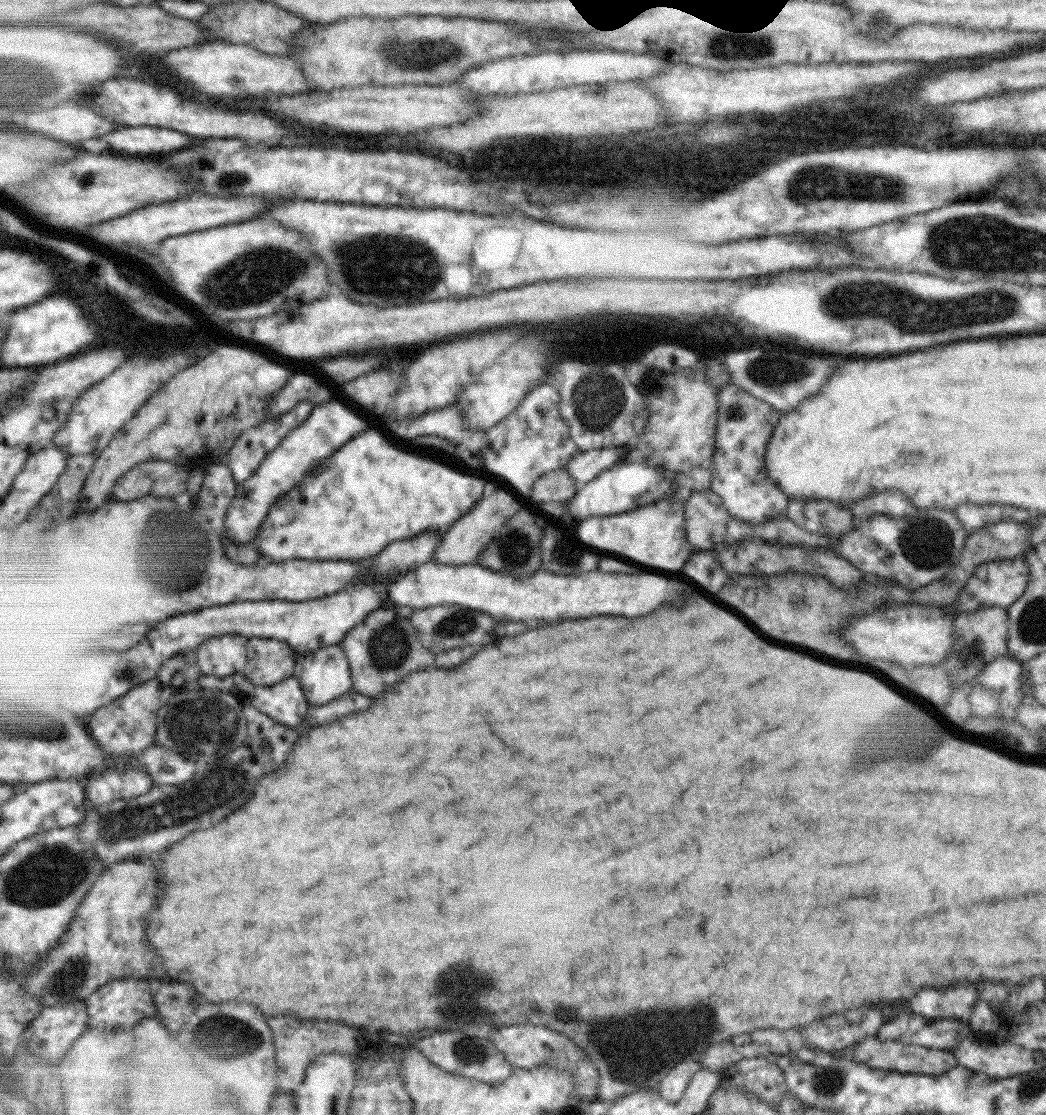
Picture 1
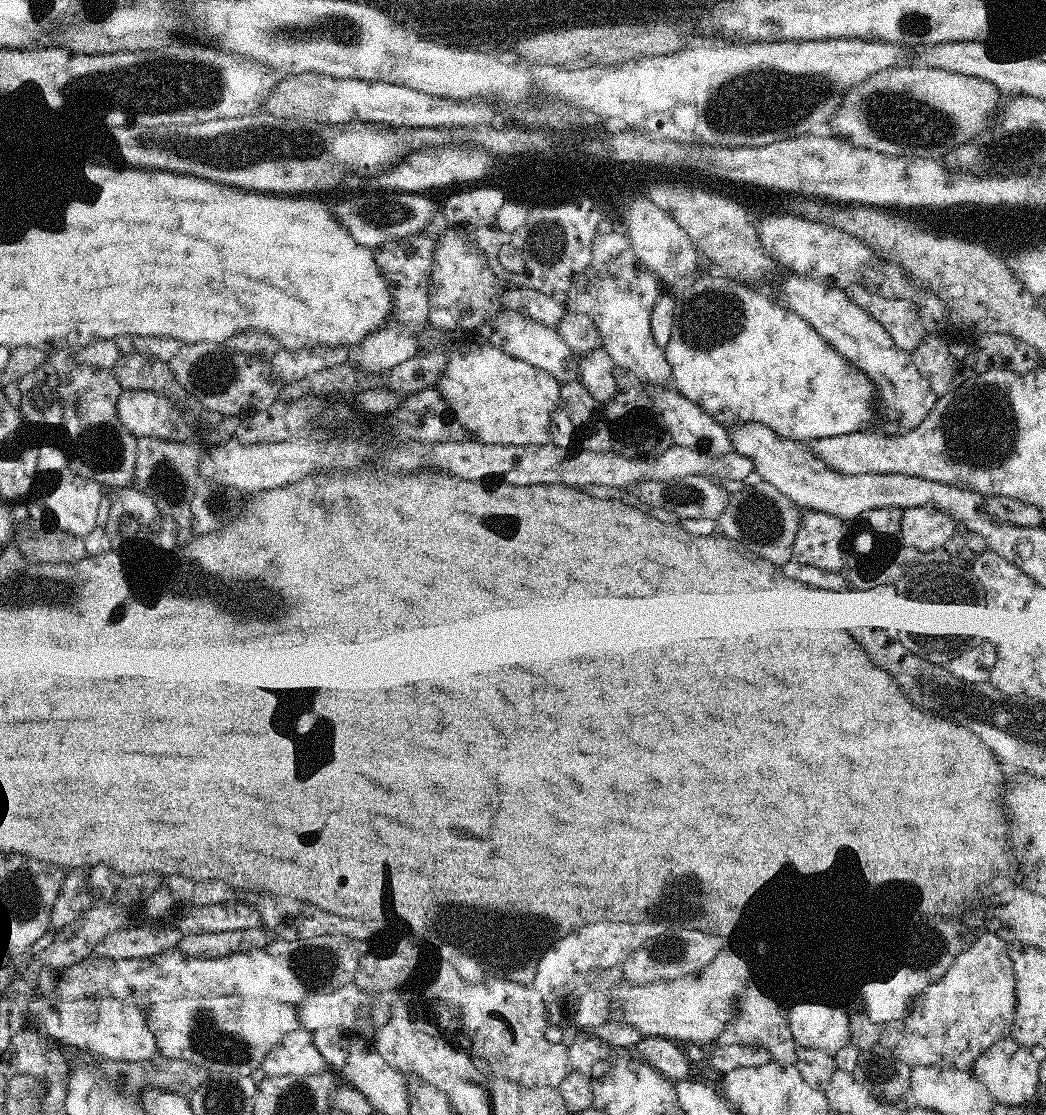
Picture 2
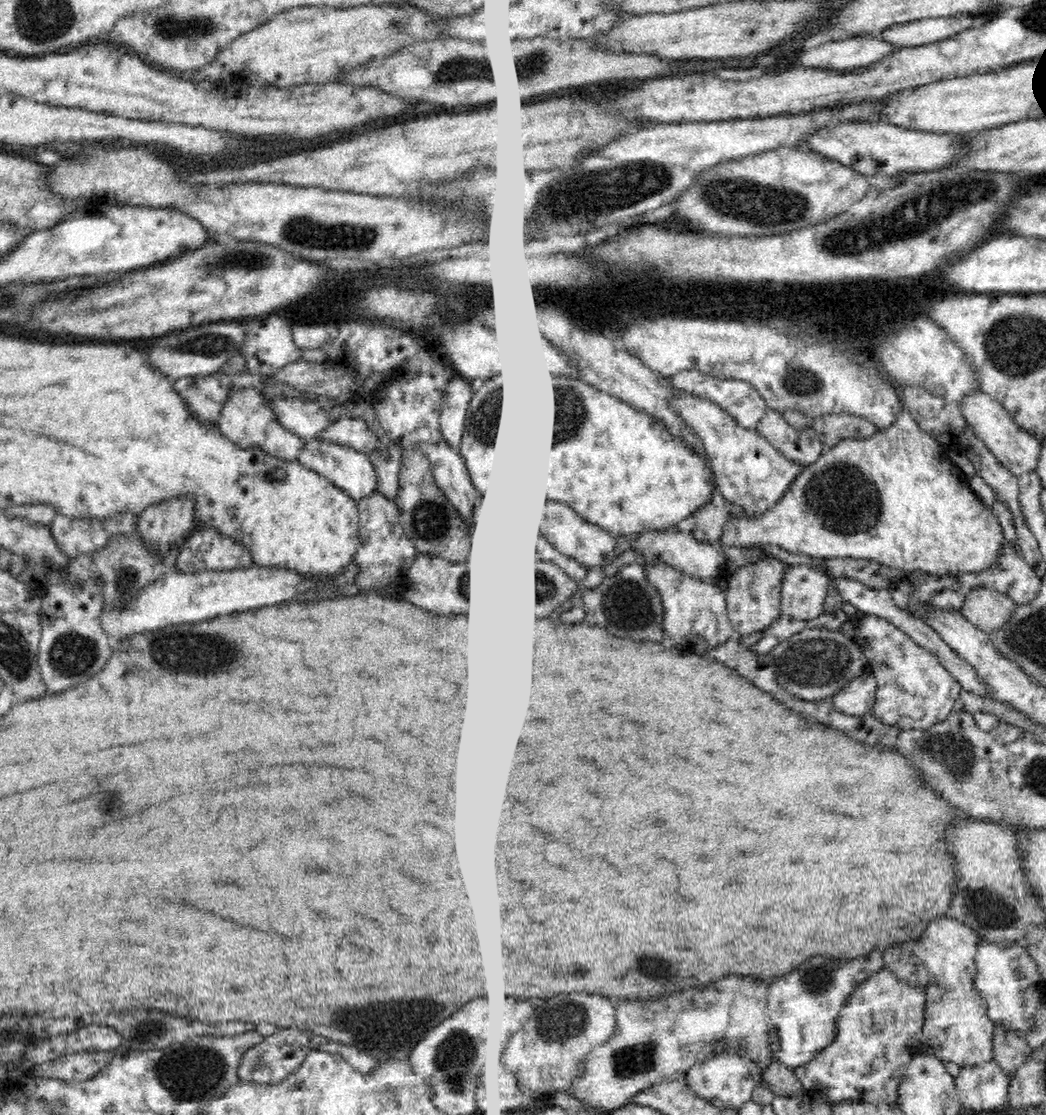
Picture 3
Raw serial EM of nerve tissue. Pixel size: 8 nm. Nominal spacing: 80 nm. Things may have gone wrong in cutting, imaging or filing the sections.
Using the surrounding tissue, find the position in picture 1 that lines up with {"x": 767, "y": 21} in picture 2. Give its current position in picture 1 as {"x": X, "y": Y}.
{"x": 383, "y": 181}

